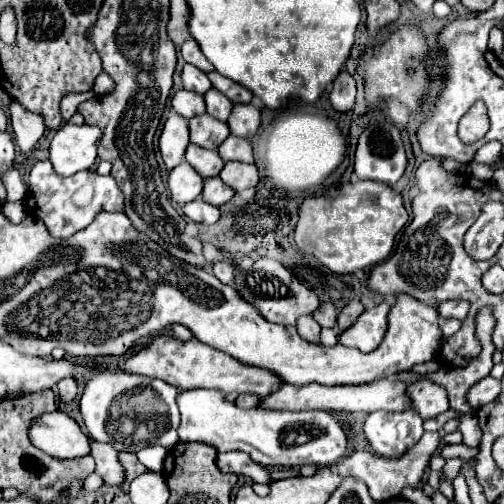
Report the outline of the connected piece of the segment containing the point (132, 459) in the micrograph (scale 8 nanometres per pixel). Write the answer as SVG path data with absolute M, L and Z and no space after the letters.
M119 452L119 461L125 469L125 481L121 485L121 489L124 493L128 494L131 481L135 479L137 475L145 473L145 471L147 471L147 467L139 463L139 459L137 459L137 455L135 455L135 453Z

